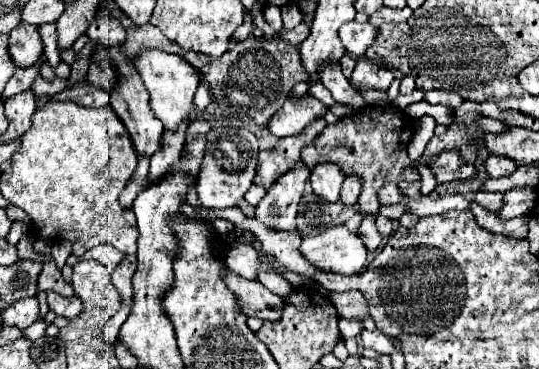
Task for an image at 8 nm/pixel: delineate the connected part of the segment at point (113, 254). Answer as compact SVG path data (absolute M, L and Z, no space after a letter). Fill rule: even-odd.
M103 243L103 245L93 247L89 253L81 255L81 259L95 259L95 261L103 263L105 267L113 269L113 267L117 267L119 261L123 259L123 253L119 253L117 247L113 247L113 245L109 245L109 243Z

